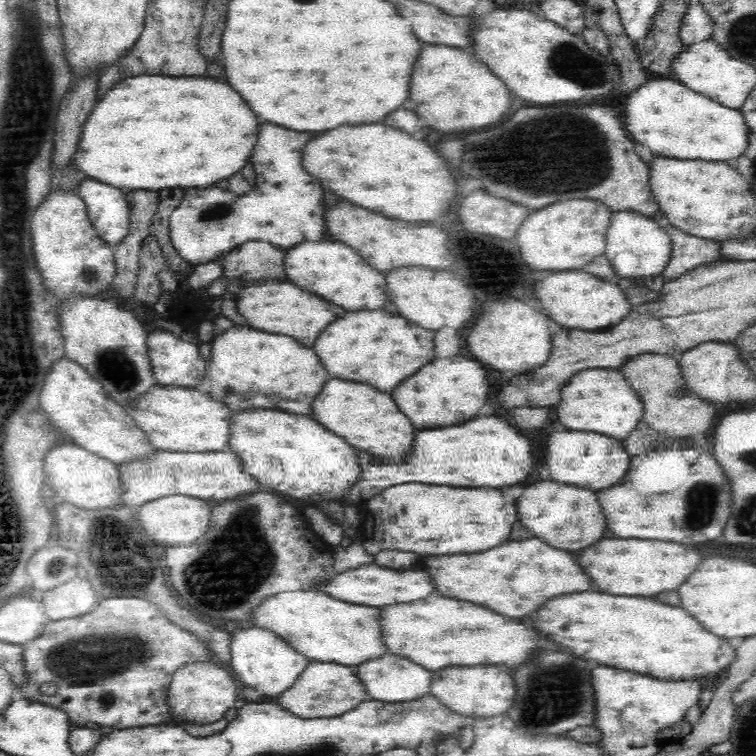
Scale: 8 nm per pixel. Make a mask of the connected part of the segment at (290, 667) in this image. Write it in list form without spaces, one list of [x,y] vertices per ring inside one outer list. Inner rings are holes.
[[[249,628],[240,630],[230,640],[230,668],[234,670],[235,679],[246,684],[248,688],[258,690],[260,694],[276,696],[292,686],[292,682],[310,662],[304,655],[301,655],[295,648],[289,647],[273,632]]]

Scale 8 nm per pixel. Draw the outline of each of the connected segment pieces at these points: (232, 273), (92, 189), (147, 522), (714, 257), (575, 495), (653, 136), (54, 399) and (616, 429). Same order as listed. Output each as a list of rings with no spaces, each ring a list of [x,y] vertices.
[[[248,242],[232,253],[222,256],[220,261],[224,266],[227,278],[242,278],[242,282],[248,280],[260,280],[260,278],[278,278],[286,280],[284,262],[287,252],[276,249],[266,242]]]
[[[84,180],[76,191],[85,202],[97,236],[110,248],[116,248],[129,234],[130,209],[124,192],[96,180]]]
[[[186,495],[163,496],[151,500],[136,510],[136,519],[152,542],[162,542],[162,546],[172,544],[190,544],[200,538],[207,530],[210,506],[205,500]]]
[[[660,210],[651,217],[660,226],[660,229],[668,234],[671,241],[671,256],[661,273],[665,282],[682,276],[684,272],[692,268],[720,260],[718,241],[679,230]]]
[[[548,480],[528,484],[516,500],[516,508],[518,520],[526,530],[560,550],[586,548],[588,544],[600,540],[604,532],[604,516],[600,514],[600,506],[596,502],[594,491],[590,489],[564,483],[556,484]]]
[[[654,75],[626,95],[626,130],[635,142],[648,146],[656,156],[680,160],[724,160],[729,163],[746,144],[746,126],[740,111],[694,92],[671,76]]]
[[[65,354],[56,358],[44,376],[40,388],[39,403],[49,418],[49,422],[65,436],[70,436],[75,444],[113,462],[132,460],[153,452],[144,433],[136,427],[130,417],[92,375]]]
[[[617,369],[579,371],[566,382],[568,384],[562,388],[562,396],[556,404],[556,414],[560,424],[564,424],[568,430],[597,432],[623,440],[642,418],[642,403],[636,391]]]

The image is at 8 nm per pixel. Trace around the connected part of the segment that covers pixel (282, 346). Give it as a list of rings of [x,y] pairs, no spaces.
[[[236,326],[215,336],[211,342],[210,398],[228,410],[272,408],[292,414],[308,415],[310,402],[322,388],[328,374],[312,348],[298,346],[290,336],[258,332],[254,328]]]

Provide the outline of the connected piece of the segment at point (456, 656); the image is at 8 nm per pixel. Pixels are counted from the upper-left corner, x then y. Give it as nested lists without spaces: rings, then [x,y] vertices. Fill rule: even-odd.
[[[434,592],[420,600],[410,600],[400,604],[382,604],[382,606],[376,606],[376,611],[378,611],[378,620],[376,620],[378,633],[386,651],[404,657],[431,672],[448,666],[470,664],[506,664],[512,668],[524,662],[526,656],[530,656],[532,648],[538,646],[538,636],[526,626],[516,624],[514,620],[506,622],[504,616],[492,614],[486,608],[449,599]]]

